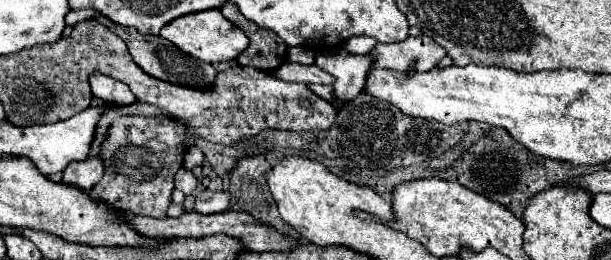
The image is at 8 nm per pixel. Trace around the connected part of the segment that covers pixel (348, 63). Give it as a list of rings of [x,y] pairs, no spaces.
[[[343,48],[319,52],[317,62],[321,70],[335,76],[335,96],[343,100],[353,100],[359,94],[359,86],[363,84],[363,78],[367,78],[367,70],[373,66],[371,54],[349,54]]]

